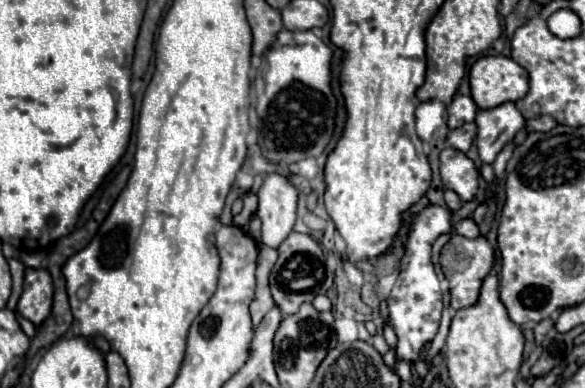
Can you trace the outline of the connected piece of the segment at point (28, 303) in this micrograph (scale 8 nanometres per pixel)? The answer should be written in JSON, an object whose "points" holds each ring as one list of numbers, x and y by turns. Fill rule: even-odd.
{"points":[[26,270,24,292,18,300,18,312,34,326,40,326,52,308,52,278,48,270]]}

